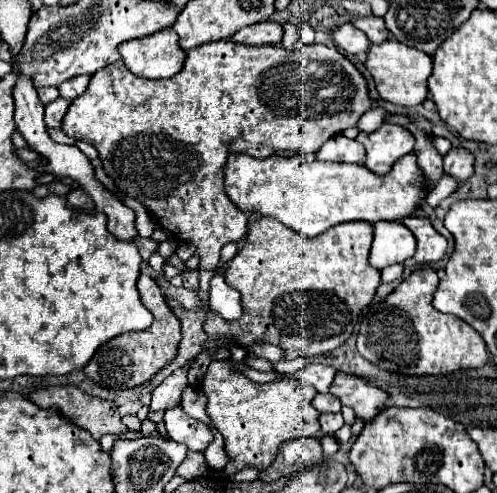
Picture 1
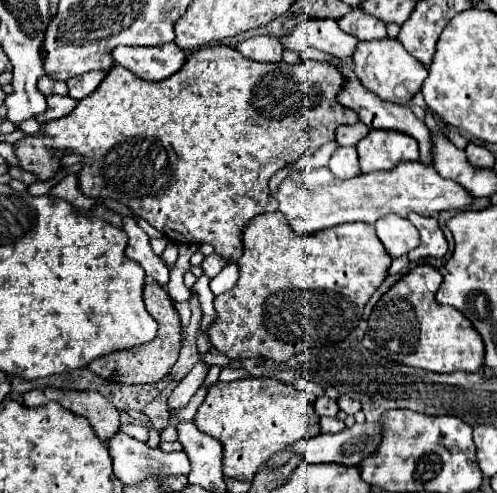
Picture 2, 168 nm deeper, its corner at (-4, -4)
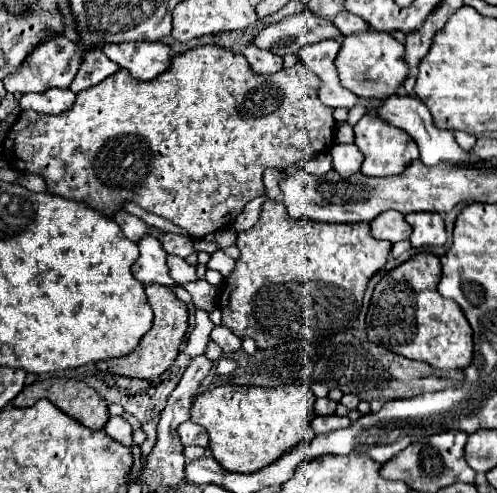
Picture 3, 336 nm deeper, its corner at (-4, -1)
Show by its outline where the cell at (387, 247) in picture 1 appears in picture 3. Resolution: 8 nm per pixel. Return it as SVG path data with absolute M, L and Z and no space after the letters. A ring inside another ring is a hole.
M382 212L376 216L372 222L372 236L378 240L388 240L388 242L402 242L410 238L410 224L400 212Z

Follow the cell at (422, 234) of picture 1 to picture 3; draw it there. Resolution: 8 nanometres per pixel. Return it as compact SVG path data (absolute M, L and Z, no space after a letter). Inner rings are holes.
M410 212L406 216L406 220L414 230L412 236L410 236L410 242L416 250L446 244L446 230L444 230L442 214L436 214L436 212Z

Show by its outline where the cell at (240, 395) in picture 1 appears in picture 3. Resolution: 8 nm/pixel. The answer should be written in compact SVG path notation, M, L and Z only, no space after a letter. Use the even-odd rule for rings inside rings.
M224 384L212 390L202 392L194 398L192 404L192 422L200 424L210 436L210 450L216 462L230 472L256 472L276 458L280 458L286 450L296 446L302 440L312 440L314 430L310 422L314 420L314 400L310 386L304 384L288 384L278 388L262 388L262 386L238 386Z

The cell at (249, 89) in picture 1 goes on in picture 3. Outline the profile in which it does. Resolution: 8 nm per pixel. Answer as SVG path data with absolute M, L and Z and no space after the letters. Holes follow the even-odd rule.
M214 44L198 46L198 48L192 48L184 54L180 54L180 56L174 56L172 68L148 82L140 82L140 80L132 78L128 70L120 68L118 72L114 72L100 84L78 92L74 106L70 110L66 110L64 114L46 116L46 114L38 114L32 110L20 112L16 124L6 134L4 156L6 156L6 162L12 164L16 170L42 176L46 180L50 194L58 194L62 198L84 202L90 208L100 210L106 216L112 216L116 210L122 208L124 200L130 200L130 202L136 202L146 212L162 216L162 218L170 220L172 224L180 226L182 230L188 232L190 238L204 238L206 234L214 234L226 226L232 226L234 220L242 214L246 202L250 202L256 196L264 196L262 174L266 168L282 168L284 170L284 168L288 168L300 160L306 160L322 150L328 150L332 146L334 128L336 128L334 108L322 106L322 102L318 98L318 86L320 86L318 76L310 74L310 70L306 70L306 66L302 66L302 60L298 60L292 68L278 70L278 74L254 74L254 70L250 70L250 64L246 62L246 58L242 54L234 54L234 52L230 52L222 46L214 46Z

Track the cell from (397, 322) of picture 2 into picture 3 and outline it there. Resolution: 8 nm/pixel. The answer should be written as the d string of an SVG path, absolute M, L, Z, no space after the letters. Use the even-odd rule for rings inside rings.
M418 252L408 262L390 270L378 282L378 286L374 290L370 310L366 316L366 334L368 334L370 342L380 344L380 346L388 348L390 352L400 354L404 358L420 360L420 362L426 362L426 364L440 368L440 370L464 370L472 362L472 354L474 354L472 330L470 330L470 324L466 322L466 316L462 314L460 306L452 300L442 298L436 292L436 286L440 282L440 274L442 274L440 260L430 252Z

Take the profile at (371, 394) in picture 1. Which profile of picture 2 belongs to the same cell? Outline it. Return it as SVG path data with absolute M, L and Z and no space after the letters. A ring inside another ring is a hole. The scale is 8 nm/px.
M342 395L342 397L338 399L338 407L340 407L340 411L344 411L346 415L354 415L356 411L360 411L360 403L358 403L358 401L352 401L352 399L346 397L346 395Z

